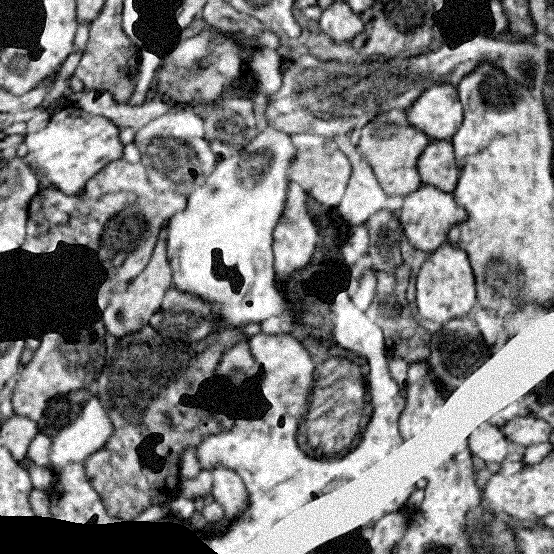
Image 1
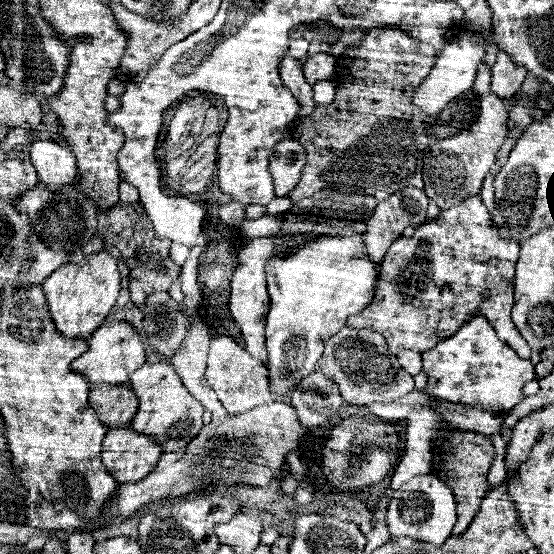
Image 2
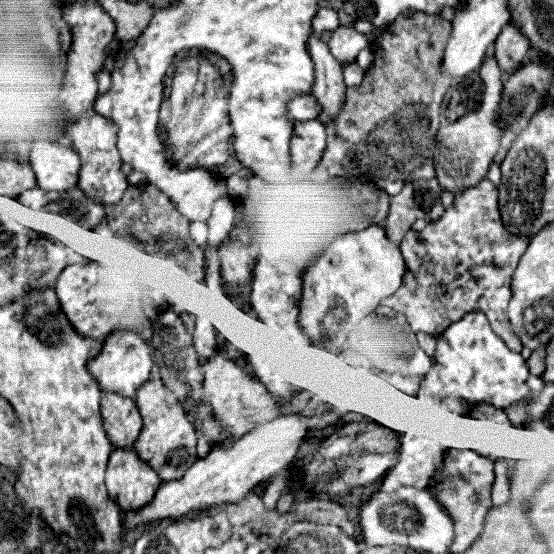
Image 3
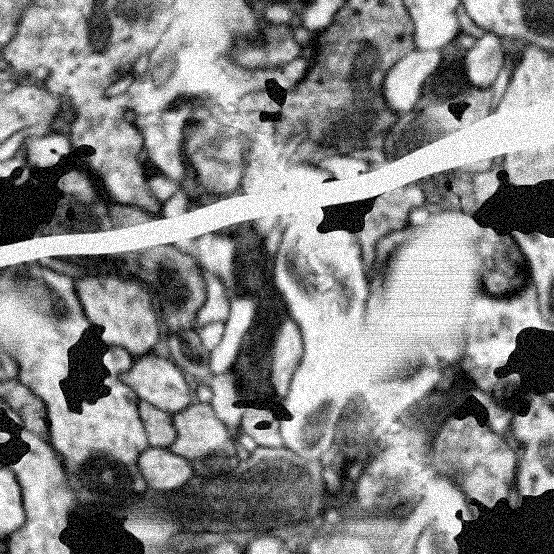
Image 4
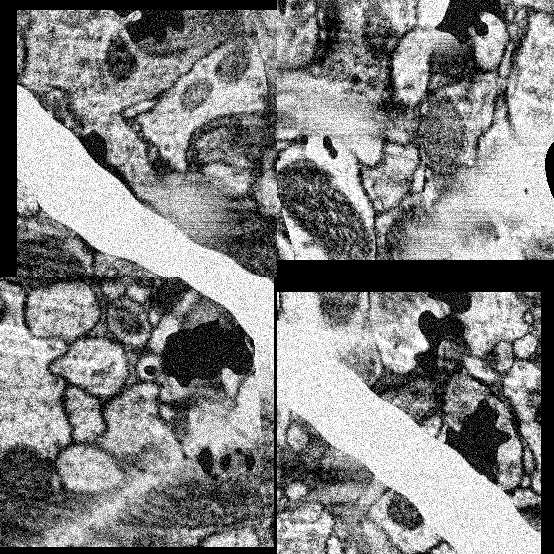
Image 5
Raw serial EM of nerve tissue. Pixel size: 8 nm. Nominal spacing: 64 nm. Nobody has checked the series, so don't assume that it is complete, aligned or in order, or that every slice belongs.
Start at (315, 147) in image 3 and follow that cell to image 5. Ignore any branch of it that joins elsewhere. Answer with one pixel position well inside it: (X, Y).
(280, 116)

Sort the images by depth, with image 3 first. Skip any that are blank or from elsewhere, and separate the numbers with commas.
3, 2, 1, 4, 5

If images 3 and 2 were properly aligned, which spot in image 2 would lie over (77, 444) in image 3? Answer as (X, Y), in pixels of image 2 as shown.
(69, 434)

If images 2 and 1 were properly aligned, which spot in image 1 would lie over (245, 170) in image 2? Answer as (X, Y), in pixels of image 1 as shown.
(281, 375)

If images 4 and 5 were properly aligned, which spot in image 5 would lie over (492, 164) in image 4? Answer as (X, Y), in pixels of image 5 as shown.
(492, 117)

